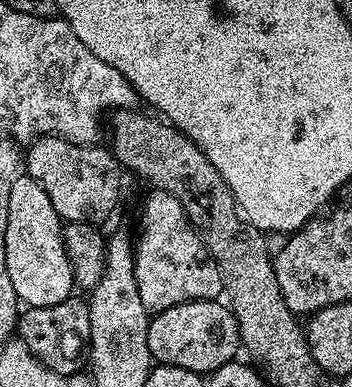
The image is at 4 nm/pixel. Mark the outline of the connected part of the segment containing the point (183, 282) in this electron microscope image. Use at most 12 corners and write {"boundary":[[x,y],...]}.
{"boundary":[[148,192],[134,242],[152,314],[210,301],[222,279],[185,207]]}

